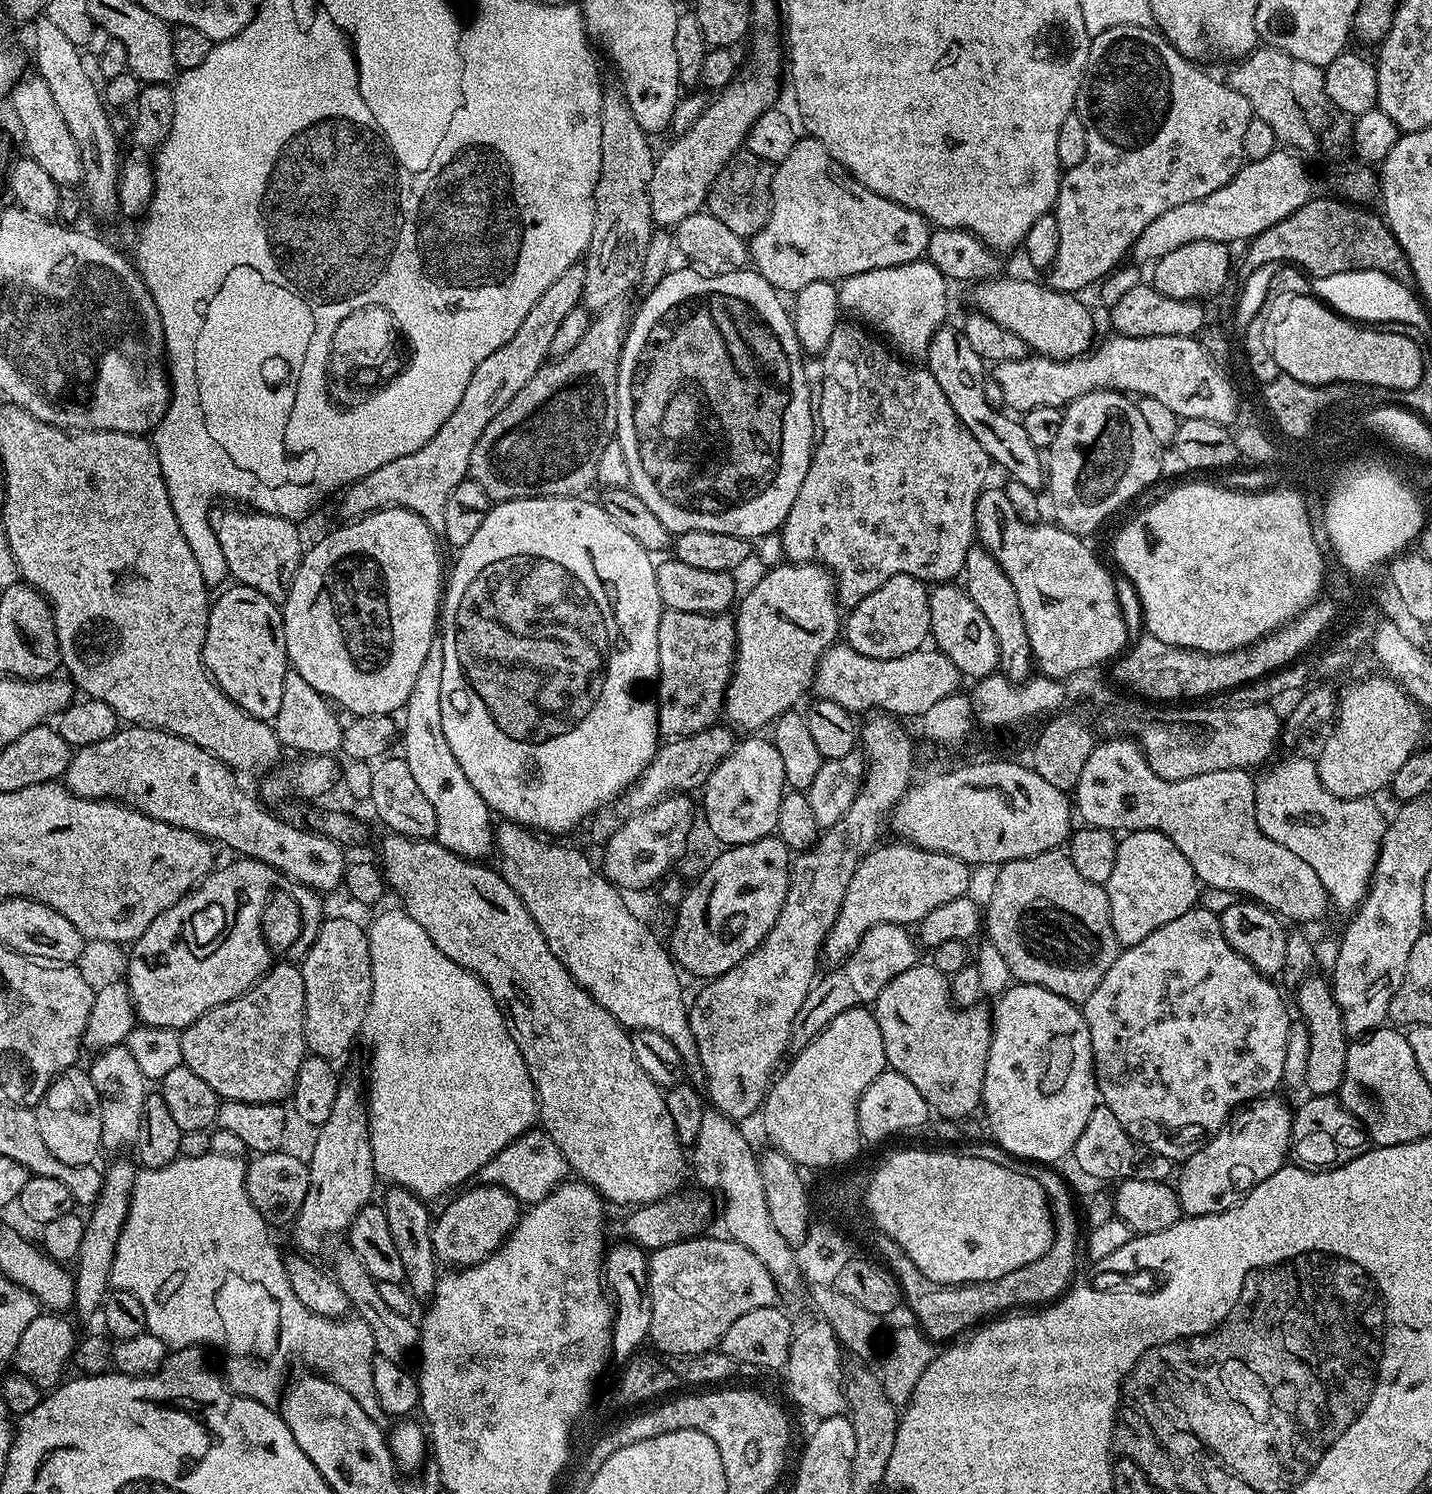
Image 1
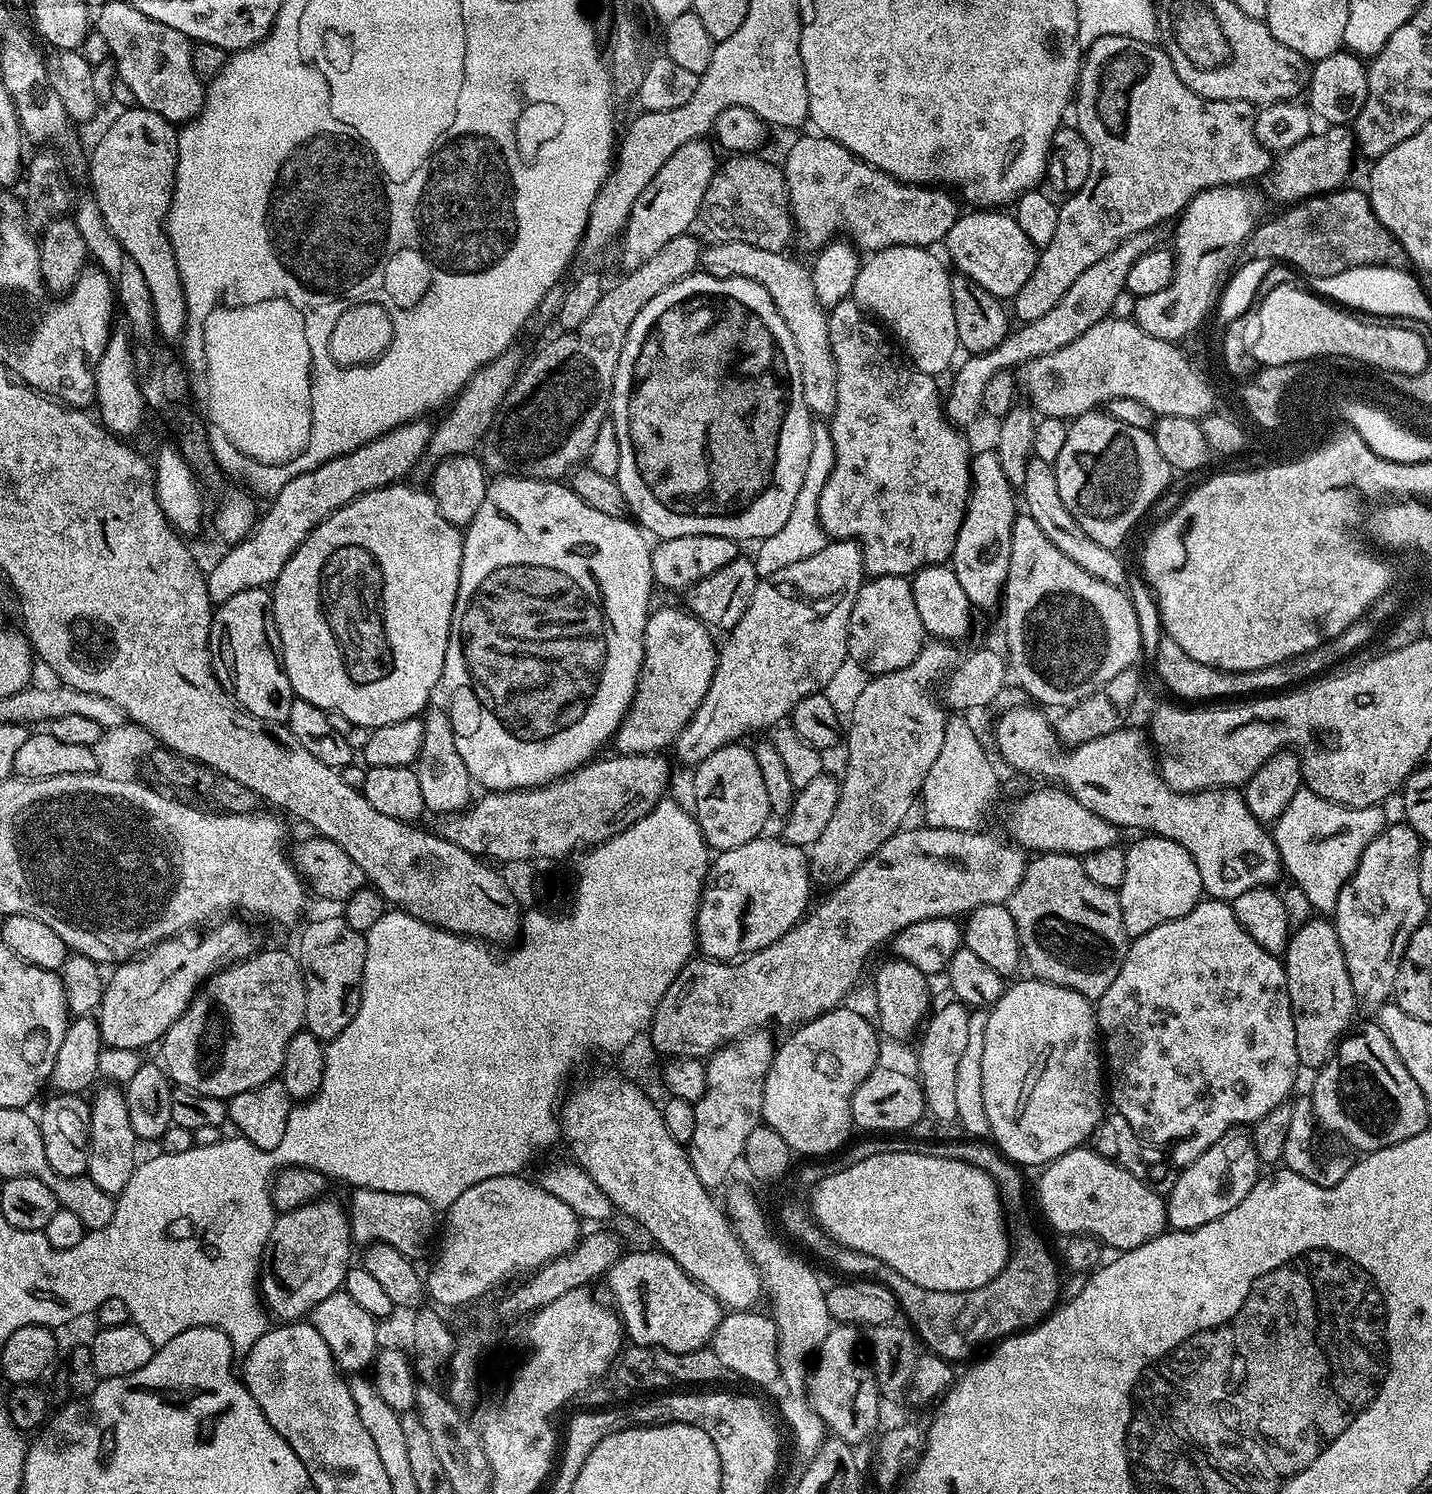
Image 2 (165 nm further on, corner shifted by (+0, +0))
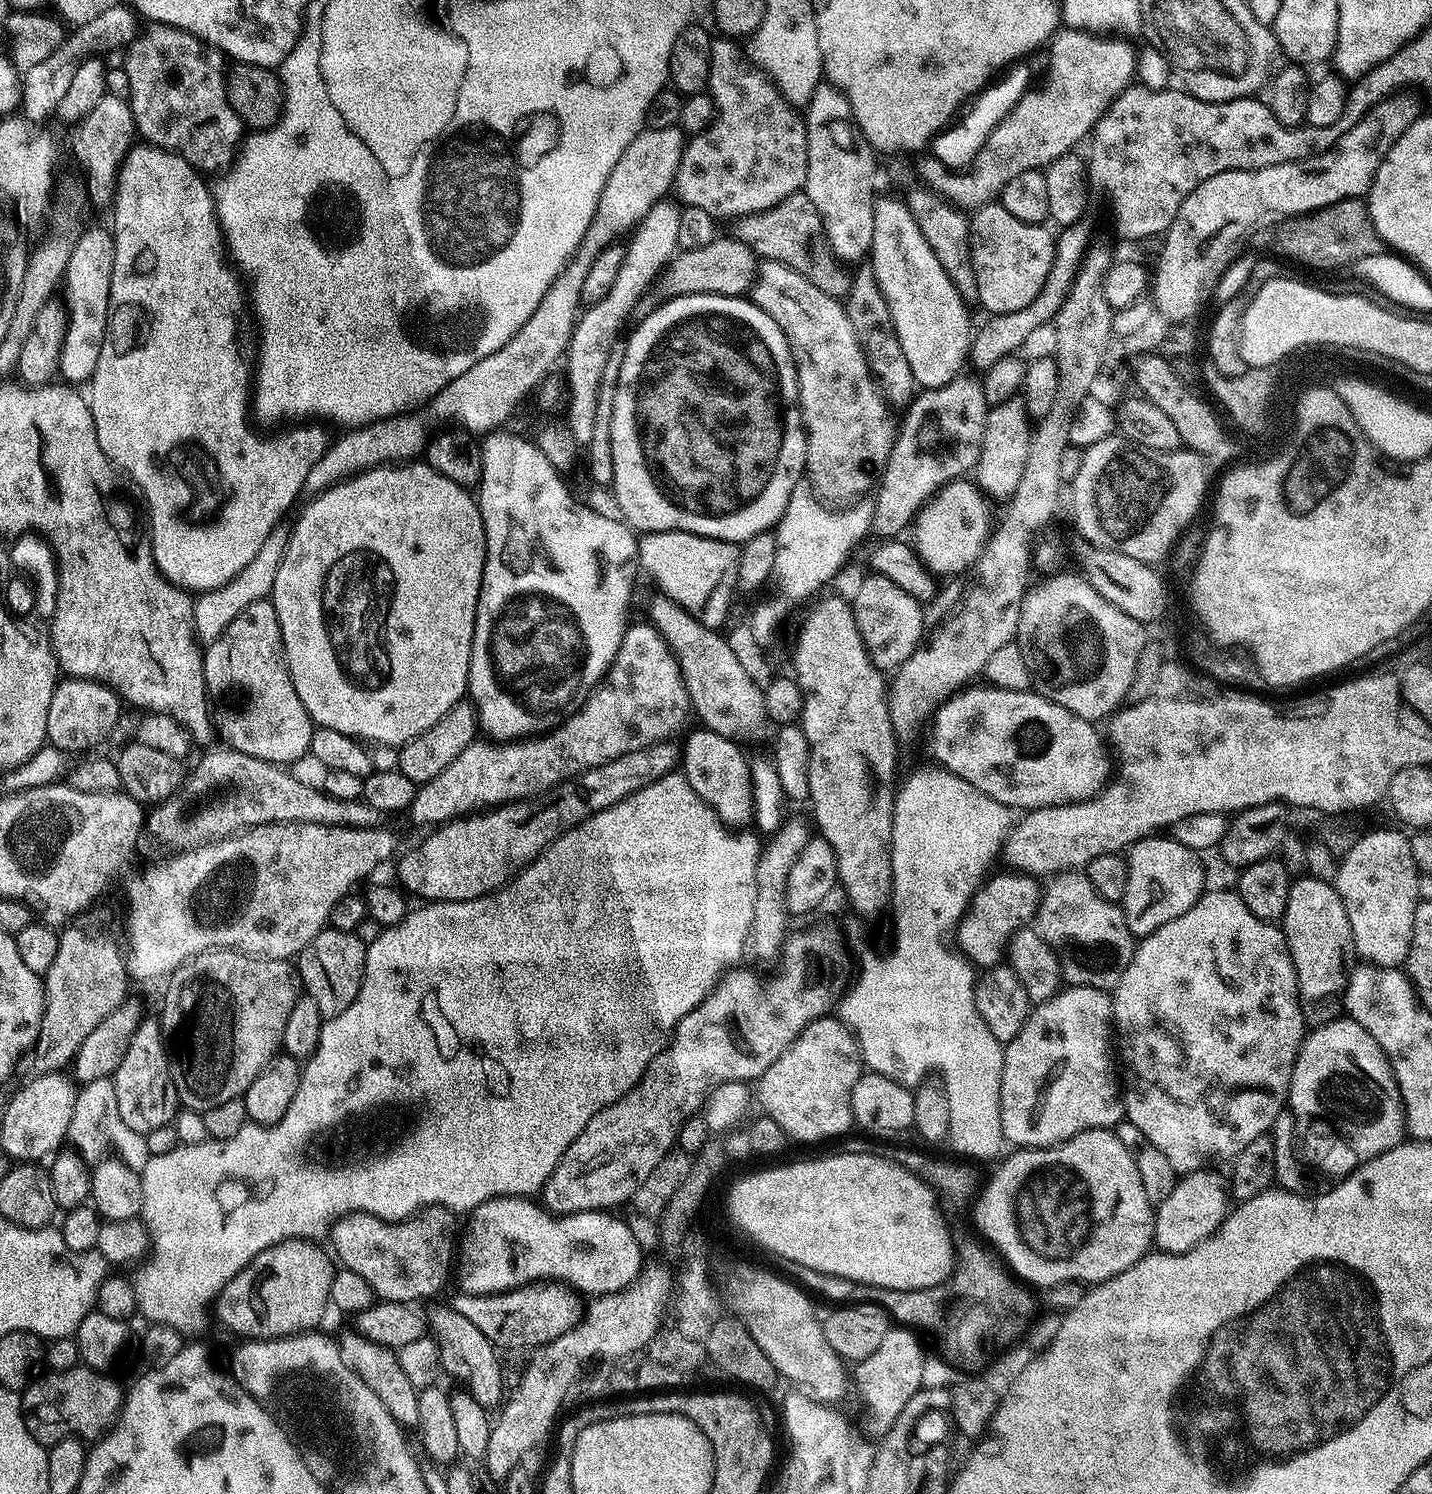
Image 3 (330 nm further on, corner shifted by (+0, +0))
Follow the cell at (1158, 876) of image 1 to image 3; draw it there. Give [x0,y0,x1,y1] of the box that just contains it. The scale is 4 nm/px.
[1122,834,1206,937]

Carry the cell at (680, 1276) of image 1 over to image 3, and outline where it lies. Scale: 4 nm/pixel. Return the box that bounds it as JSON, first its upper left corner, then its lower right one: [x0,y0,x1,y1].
[450,1282,584,1350]

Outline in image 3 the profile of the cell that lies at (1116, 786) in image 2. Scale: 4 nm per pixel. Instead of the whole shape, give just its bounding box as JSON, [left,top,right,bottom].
[931,686,1114,810]

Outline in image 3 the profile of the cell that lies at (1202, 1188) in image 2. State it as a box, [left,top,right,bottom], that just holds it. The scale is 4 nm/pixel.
[1154,1170,1230,1252]

